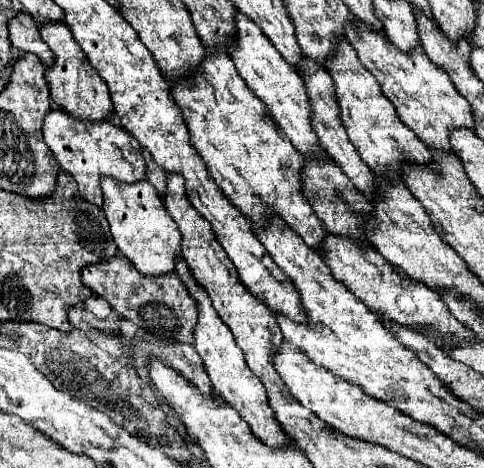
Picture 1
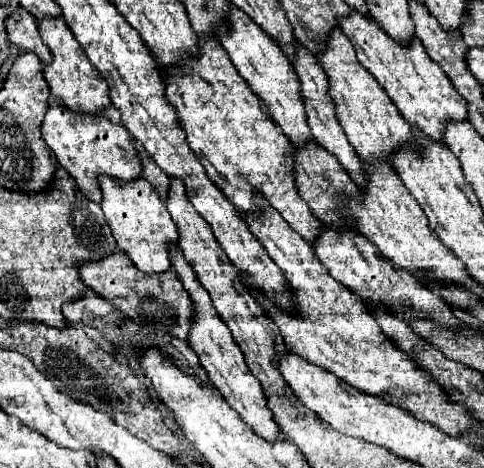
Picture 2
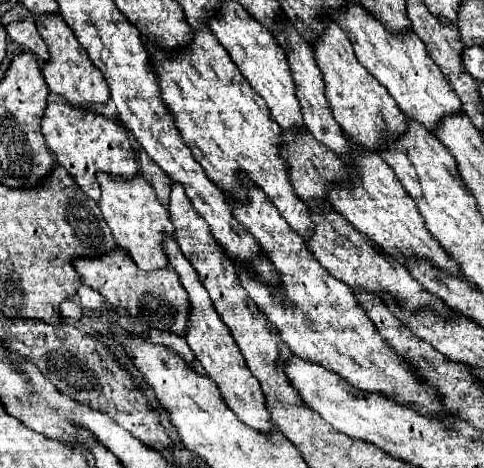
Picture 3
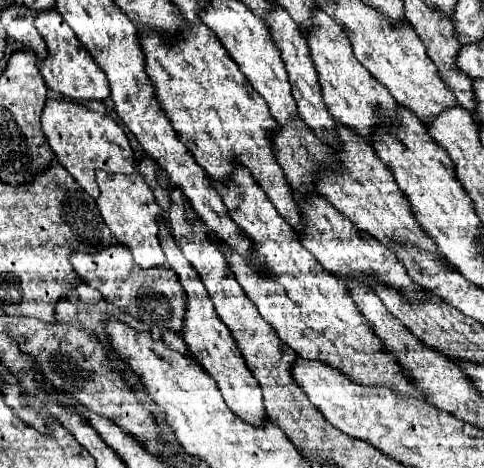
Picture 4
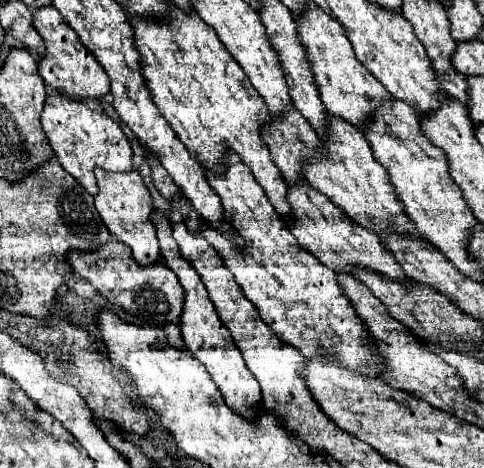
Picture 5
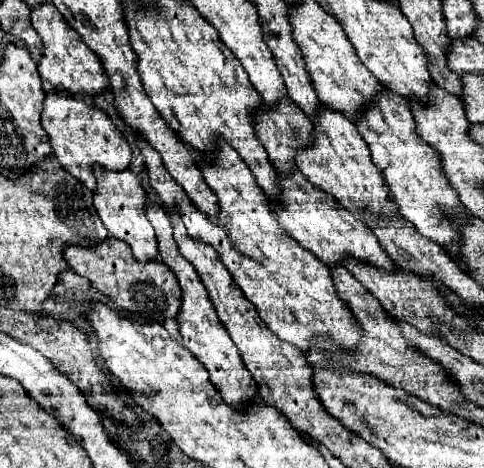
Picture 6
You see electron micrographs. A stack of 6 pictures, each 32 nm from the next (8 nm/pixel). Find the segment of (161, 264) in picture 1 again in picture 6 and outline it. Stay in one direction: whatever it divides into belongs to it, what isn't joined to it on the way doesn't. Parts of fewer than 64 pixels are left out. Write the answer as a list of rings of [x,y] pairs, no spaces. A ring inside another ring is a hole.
[[[94,164],[94,176],[98,182],[96,192],[94,192],[94,208],[96,208],[102,224],[108,228],[110,236],[124,240],[132,248],[136,260],[140,260],[140,262],[154,260],[158,256],[158,242],[154,236],[154,228],[144,214],[146,192],[140,184],[138,174],[134,174],[130,170],[112,172],[112,170],[100,168],[100,164]]]

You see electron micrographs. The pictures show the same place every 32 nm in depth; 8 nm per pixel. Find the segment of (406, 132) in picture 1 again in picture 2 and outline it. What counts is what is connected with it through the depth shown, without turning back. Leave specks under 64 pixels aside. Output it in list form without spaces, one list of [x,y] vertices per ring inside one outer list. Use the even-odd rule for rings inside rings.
[[[332,28],[328,40],[330,38],[332,44],[328,44],[328,52],[322,52],[320,56],[316,56],[316,60],[328,76],[328,94],[332,98],[336,118],[340,120],[340,126],[344,128],[348,142],[356,148],[360,158],[370,160],[372,156],[378,156],[386,160],[386,156],[402,148],[406,140],[412,140],[410,124],[404,118],[400,118],[398,108],[392,104],[384,88],[380,88],[380,84],[376,84],[376,78],[356,60],[354,48],[350,40],[344,36],[344,32],[340,28]]]

